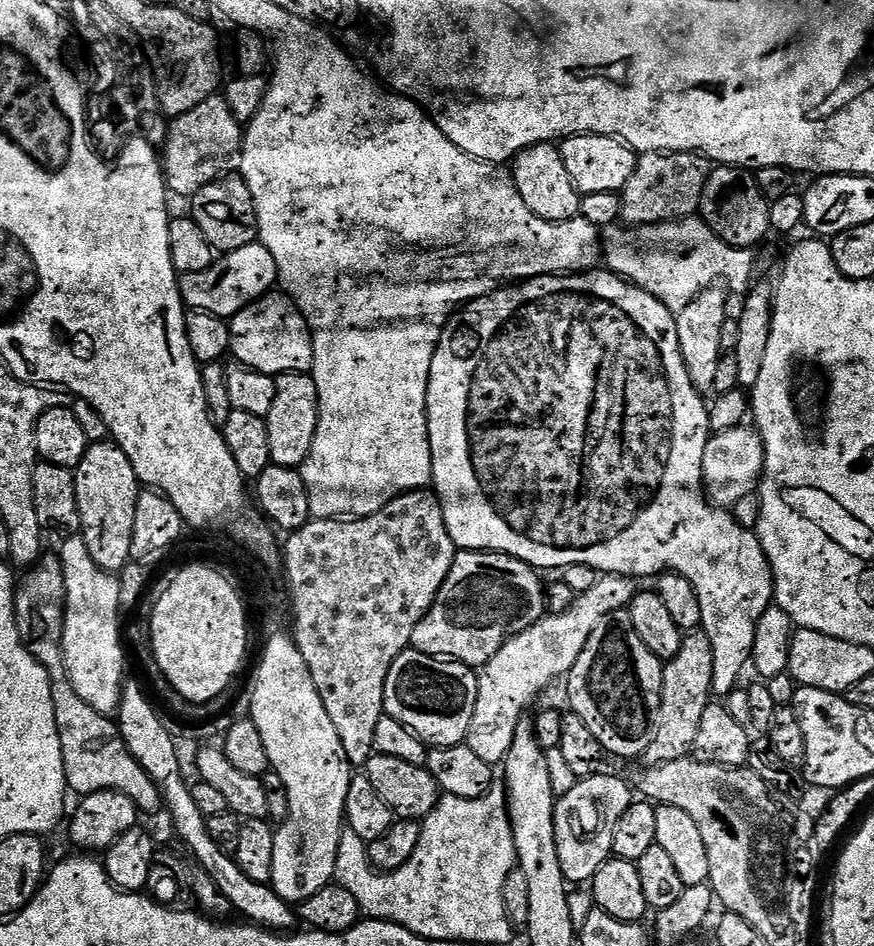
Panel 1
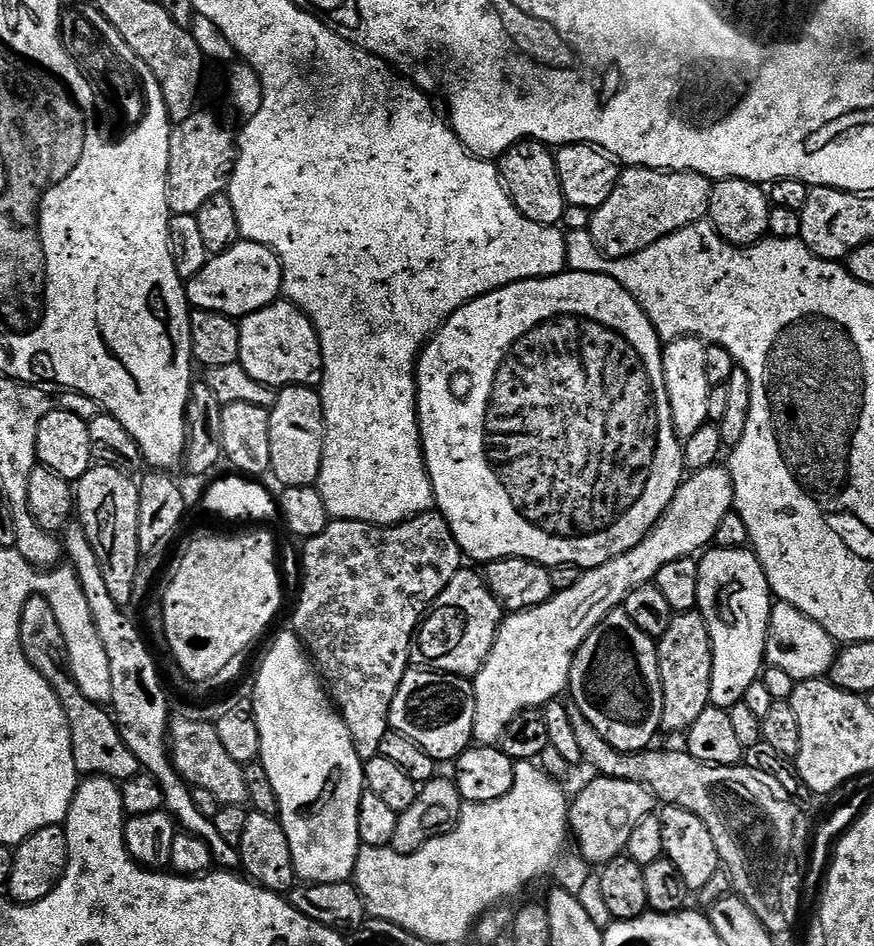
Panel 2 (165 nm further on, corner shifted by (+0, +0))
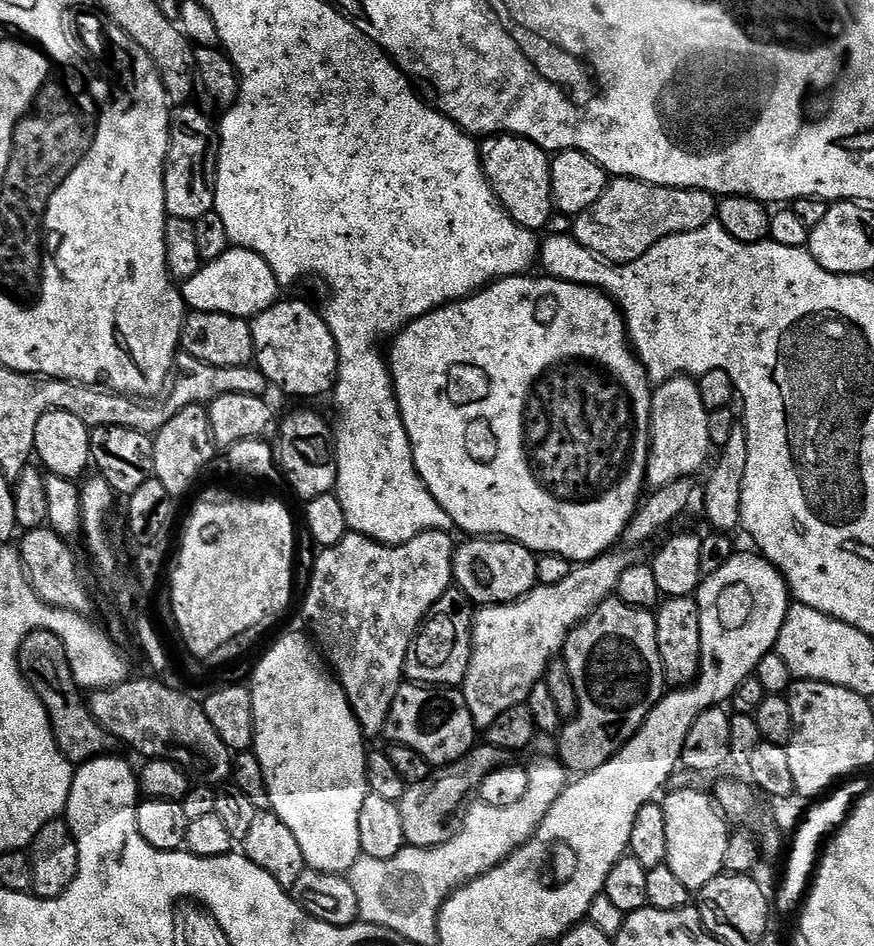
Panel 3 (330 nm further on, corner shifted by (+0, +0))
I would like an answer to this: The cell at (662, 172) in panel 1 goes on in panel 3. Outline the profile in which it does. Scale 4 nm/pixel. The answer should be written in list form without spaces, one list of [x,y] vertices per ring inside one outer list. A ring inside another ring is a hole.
[[[627,178],[609,179],[606,190],[594,206],[575,217],[572,235],[586,250],[609,264],[629,264],[662,238],[690,230],[702,230],[718,216],[718,200],[711,192],[697,188],[667,188]]]

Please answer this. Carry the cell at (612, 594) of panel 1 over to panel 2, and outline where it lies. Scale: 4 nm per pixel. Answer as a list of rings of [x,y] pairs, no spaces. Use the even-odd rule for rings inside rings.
[[[713,466],[710,468],[703,468],[697,472],[692,472],[691,475],[685,479],[684,483],[681,484],[678,491],[676,491],[676,496],[670,502],[670,506],[662,515],[660,515],[660,521],[658,521],[654,527],[646,534],[646,538],[642,542],[638,542],[638,546],[634,546],[634,550],[630,550],[626,554],[622,554],[618,558],[614,558],[610,562],[606,562],[602,566],[597,568],[589,568],[583,573],[583,575],[578,578],[578,582],[575,582],[574,586],[570,589],[562,589],[557,591],[553,595],[551,600],[545,602],[542,606],[537,608],[531,608],[525,612],[517,612],[515,614],[509,615],[507,619],[503,621],[500,625],[500,632],[496,636],[496,641],[494,646],[490,650],[490,654],[486,658],[486,662],[481,666],[479,674],[474,677],[474,687],[476,690],[476,713],[474,714],[474,740],[477,745],[480,746],[492,746],[497,743],[502,734],[502,730],[506,730],[506,726],[510,722],[510,718],[514,718],[514,714],[518,714],[522,710],[527,708],[540,708],[545,704],[549,704],[550,701],[557,699],[561,695],[560,691],[567,689],[569,687],[572,678],[572,663],[576,657],[576,652],[582,646],[582,642],[589,636],[597,626],[603,622],[611,612],[617,611],[623,605],[624,599],[632,593],[633,588],[642,586],[643,584],[653,583],[658,574],[658,570],[662,570],[662,566],[666,566],[666,562],[678,562],[678,558],[686,558],[687,556],[695,557],[697,554],[703,553],[705,549],[713,543],[712,540],[716,536],[716,531],[724,524],[724,519],[727,518],[728,512],[733,511],[734,508],[734,486],[732,485],[732,475],[724,466]]]

